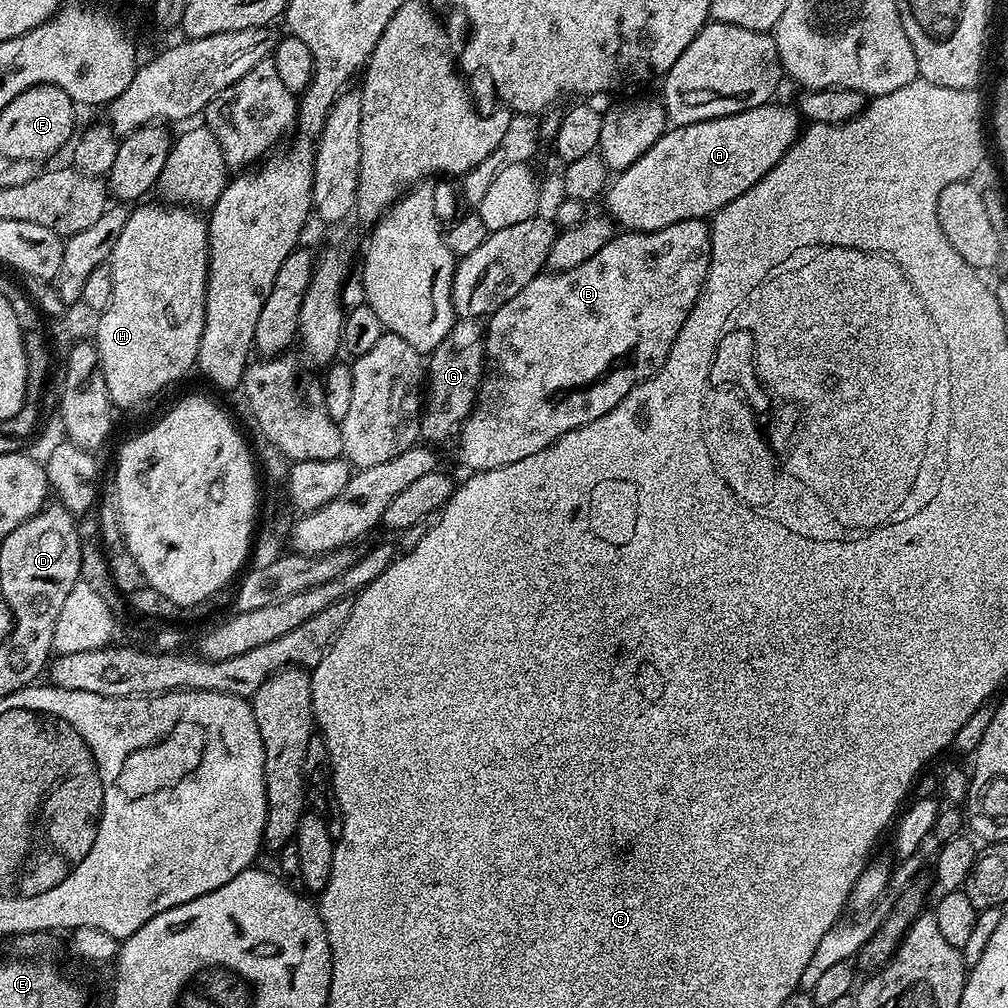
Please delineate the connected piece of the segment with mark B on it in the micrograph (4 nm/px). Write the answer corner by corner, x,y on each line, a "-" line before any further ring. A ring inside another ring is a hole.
704,220
674,222
657,232
621,231
613,235
612,240
606,242
606,246
598,250
598,254
594,254
594,258
582,262
582,266
569,272
548,270
526,282
526,286
522,286
522,290
518,290
518,294
510,298
510,302
506,302
498,311
487,317
484,338
486,363
477,390
476,403
458,433
460,445
456,448
457,458
472,472
485,472
498,466
510,466
510,462
530,458
530,454
538,454
538,450
546,450
555,444
558,438
562,438
562,434
570,434
570,430
578,430
578,426
586,426
586,422
594,422
594,418
602,418
602,414
614,410
618,402
622,402
622,398
626,398
626,394
634,390
634,386
648,379
667,360
670,346
674,338
678,338
678,330
682,330
682,322
686,322
702,290
704,280
708,277
711,253
712,229

